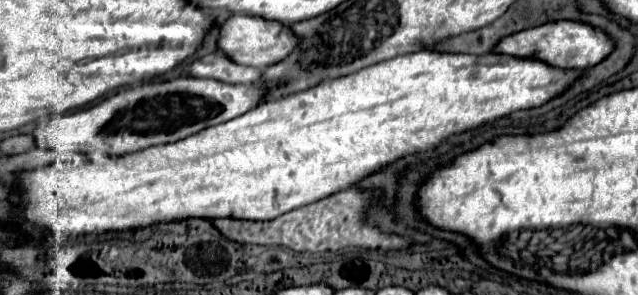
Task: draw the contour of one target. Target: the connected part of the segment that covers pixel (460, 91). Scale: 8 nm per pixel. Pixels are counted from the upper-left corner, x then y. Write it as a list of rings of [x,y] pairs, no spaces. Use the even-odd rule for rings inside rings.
[[[423,49],[407,55],[399,55],[369,67],[363,67],[357,73],[337,77],[323,81],[315,87],[309,87],[299,93],[291,93],[289,97],[281,97],[275,101],[261,103],[259,107],[251,109],[251,113],[243,113],[243,117],[235,117],[223,125],[215,125],[213,129],[203,129],[203,133],[195,133],[195,137],[187,137],[175,145],[159,145],[155,149],[145,149],[139,153],[129,153],[121,155],[117,159],[109,161],[99,161],[99,163],[85,163],[85,165],[75,165],[75,163],[51,163],[47,167],[27,171],[19,175],[21,185],[25,187],[25,205],[23,205],[23,217],[37,225],[45,225],[53,231],[57,239],[63,239],[67,235],[85,235],[85,233],[95,233],[95,231],[121,231],[121,229],[137,229],[145,227],[151,223],[161,223],[161,221],[177,221],[177,219],[187,219],[187,217],[233,217],[233,219],[251,219],[251,221],[267,221],[275,219],[291,209],[305,207],[311,203],[317,203],[333,193],[339,193],[357,181],[381,171],[383,167],[391,165],[393,161],[399,161],[407,155],[423,153],[437,149],[443,141],[447,141],[451,135],[461,135],[469,129],[477,129],[481,125],[493,123],[501,117],[507,117],[515,111],[525,111],[533,107],[541,107],[549,103],[555,97],[561,97],[573,83],[577,83],[583,77],[583,71],[579,69],[557,69],[545,61],[539,59],[521,59],[513,55],[501,55],[501,53],[485,53],[485,55],[471,55],[471,53],[443,53],[437,49]]]

